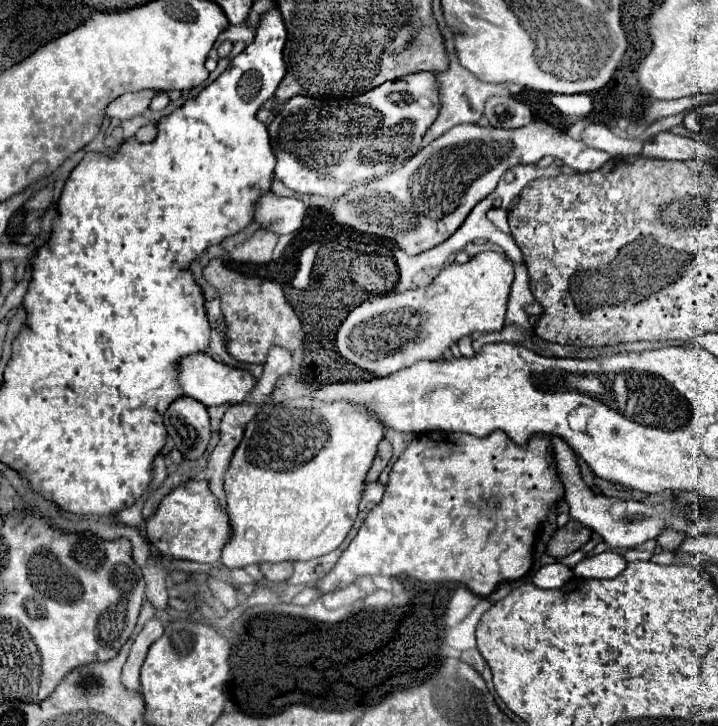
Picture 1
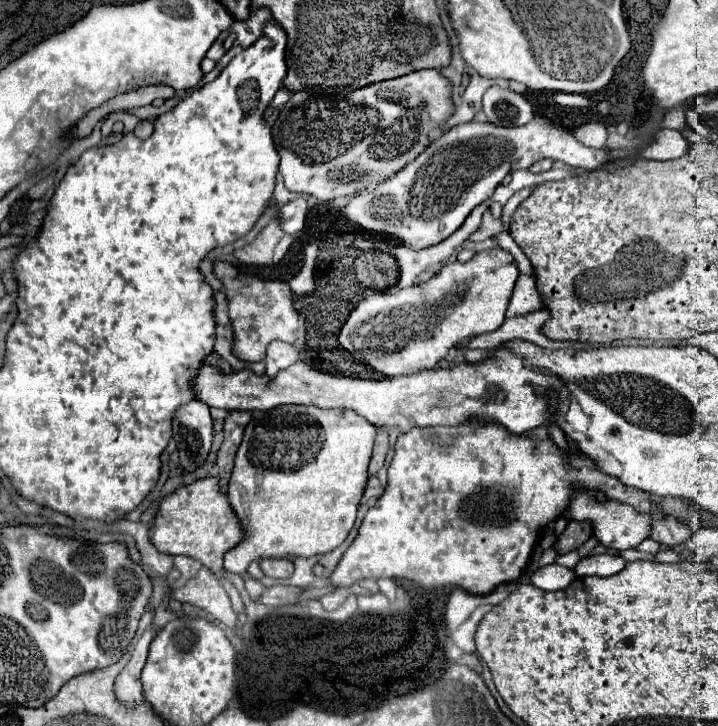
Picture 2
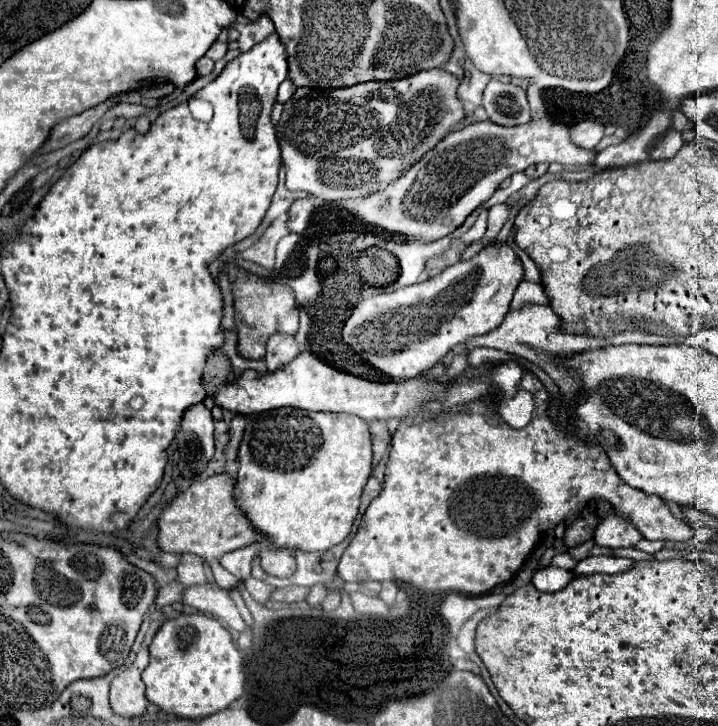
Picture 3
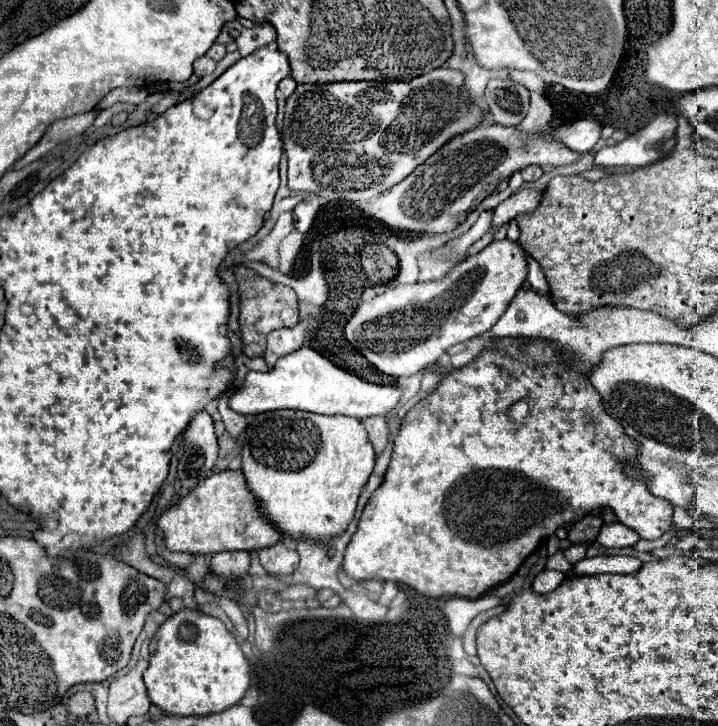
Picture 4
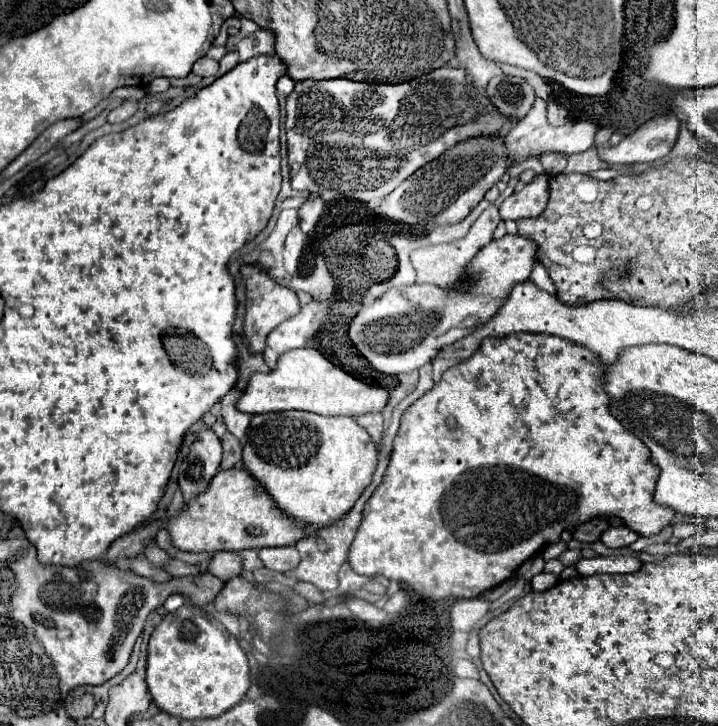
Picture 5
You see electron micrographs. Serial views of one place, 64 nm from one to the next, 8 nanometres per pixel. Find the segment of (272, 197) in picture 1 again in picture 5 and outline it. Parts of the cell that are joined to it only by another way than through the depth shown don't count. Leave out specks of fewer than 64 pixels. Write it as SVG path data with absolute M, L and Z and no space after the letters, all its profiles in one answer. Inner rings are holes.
M310 196L310 198L298 208L298 218L300 218L300 224L298 224L298 226L302 228L304 234L308 234L308 232L316 226L316 222L318 222L322 210L324 210L324 200L322 200L320 196Z

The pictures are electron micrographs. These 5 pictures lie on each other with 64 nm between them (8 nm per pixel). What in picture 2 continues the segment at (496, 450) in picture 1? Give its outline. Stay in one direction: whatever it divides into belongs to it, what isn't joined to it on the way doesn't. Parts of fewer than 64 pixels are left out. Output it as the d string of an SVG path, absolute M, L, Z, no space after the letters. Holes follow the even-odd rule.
M462 424L458 428L412 428L396 442L396 452L388 468L388 484L376 506L372 506L360 528L356 540L342 554L338 566L330 574L328 582L338 586L352 586L364 578L406 578L418 582L424 588L458 586L472 594L490 594L504 582L516 582L534 548L540 526L556 520L570 504L576 488L600 490L610 500L632 504L638 512L652 512L652 540L664 546L676 546L692 536L692 530L680 524L672 516L664 516L662 510L650 502L648 494L622 486L612 476L600 476L592 468L592 460L584 460L580 454L572 454L572 460L564 462L564 456L556 452L556 444L550 442L548 428L536 428L526 436L512 436L500 424Z

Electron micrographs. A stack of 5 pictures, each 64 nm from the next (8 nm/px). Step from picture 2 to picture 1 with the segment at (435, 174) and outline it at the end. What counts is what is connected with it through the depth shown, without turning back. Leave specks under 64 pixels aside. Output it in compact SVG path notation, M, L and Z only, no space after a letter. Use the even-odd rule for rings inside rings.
M532 120L514 130L460 124L422 148L396 172L348 190L336 200L332 218L358 232L384 236L408 256L416 256L452 236L472 208L496 188L508 168L514 164L536 164L548 154L560 158L576 172L598 170L610 160L608 152L588 148L542 120Z

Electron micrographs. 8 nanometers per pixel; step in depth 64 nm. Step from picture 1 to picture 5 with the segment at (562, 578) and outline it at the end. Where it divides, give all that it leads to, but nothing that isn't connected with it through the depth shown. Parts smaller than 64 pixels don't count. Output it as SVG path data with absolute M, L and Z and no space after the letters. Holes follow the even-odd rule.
M540 572L540 574L534 576L534 580L532 580L532 590L536 590L536 592L544 592L544 590L552 588L556 582L558 582L558 576L556 576L556 574Z

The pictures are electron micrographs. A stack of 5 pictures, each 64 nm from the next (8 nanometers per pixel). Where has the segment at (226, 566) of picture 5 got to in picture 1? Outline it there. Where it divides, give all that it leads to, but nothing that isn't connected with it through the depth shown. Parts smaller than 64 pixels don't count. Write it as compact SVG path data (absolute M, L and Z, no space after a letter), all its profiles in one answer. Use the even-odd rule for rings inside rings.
M302 396L280 404L266 404L246 424L244 438L224 474L232 536L222 548L222 562L230 568L244 568L262 562L312 560L336 550L358 516L364 480L384 436L386 426L366 408L348 400L320 402Z

